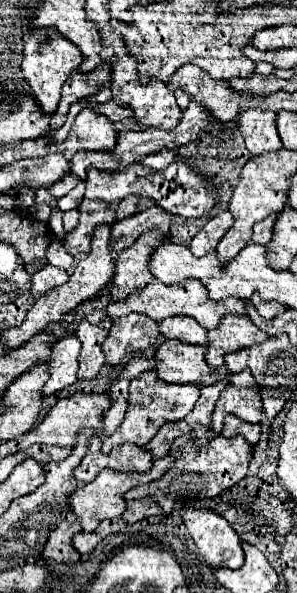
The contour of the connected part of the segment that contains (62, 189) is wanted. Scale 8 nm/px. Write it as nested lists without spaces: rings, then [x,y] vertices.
[[[71,174],[65,177],[62,181],[53,184],[49,190],[55,199],[59,199],[66,195],[70,190],[72,190],[72,188],[74,188],[74,186],[76,186],[76,184],[78,184],[78,182],[81,181],[82,180],[77,176]]]

